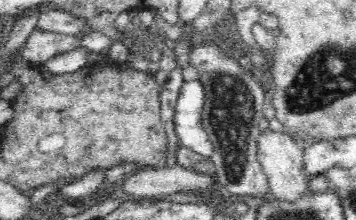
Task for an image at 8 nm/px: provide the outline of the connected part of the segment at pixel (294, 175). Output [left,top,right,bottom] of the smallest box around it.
[258,128,313,203]

